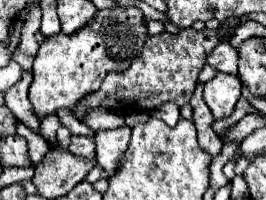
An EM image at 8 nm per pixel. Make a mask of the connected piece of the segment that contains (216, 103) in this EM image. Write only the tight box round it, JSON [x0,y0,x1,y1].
[204,72,242,118]

